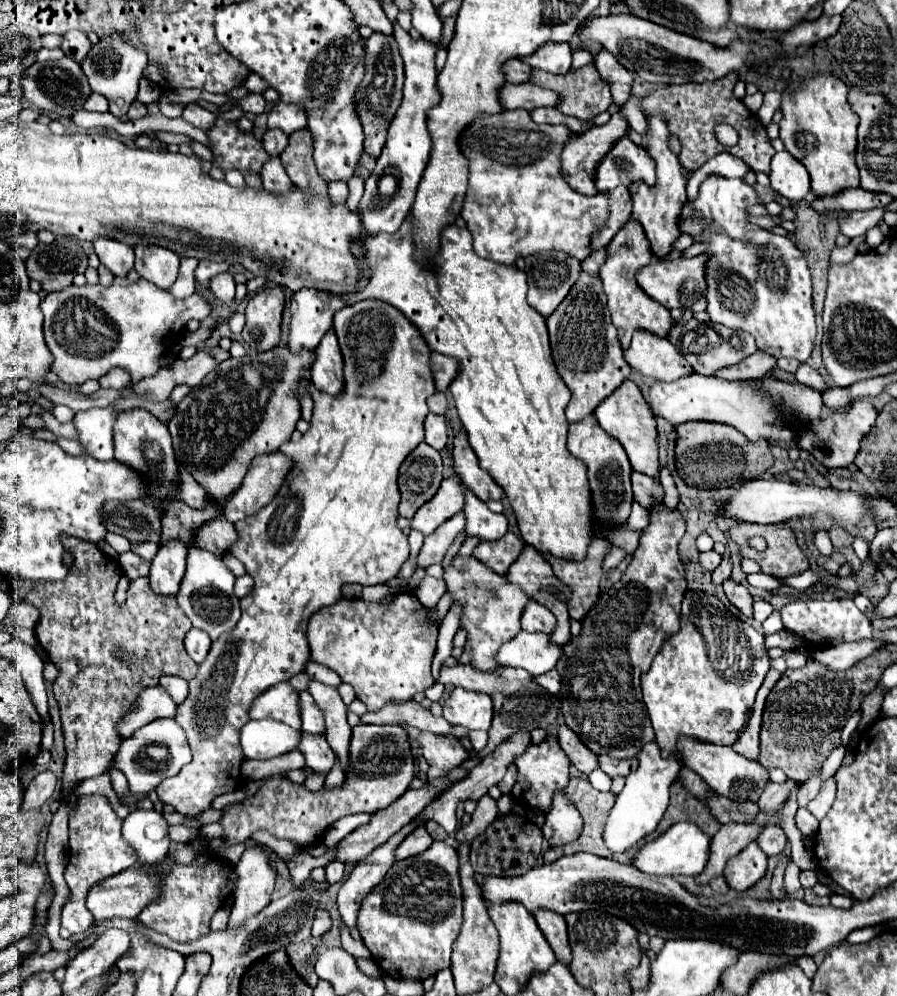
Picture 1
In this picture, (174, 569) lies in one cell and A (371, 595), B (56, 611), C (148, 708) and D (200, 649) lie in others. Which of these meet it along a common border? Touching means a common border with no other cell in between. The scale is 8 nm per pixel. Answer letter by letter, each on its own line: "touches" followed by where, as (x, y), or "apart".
A: apart
B: touches (155, 593)
C: apart
D: apart

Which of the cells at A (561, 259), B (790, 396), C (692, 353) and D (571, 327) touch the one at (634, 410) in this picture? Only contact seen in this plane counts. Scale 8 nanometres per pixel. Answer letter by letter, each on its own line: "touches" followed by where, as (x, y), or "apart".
A: apart
B: touches (652, 412)
C: apart
D: touches (607, 395)

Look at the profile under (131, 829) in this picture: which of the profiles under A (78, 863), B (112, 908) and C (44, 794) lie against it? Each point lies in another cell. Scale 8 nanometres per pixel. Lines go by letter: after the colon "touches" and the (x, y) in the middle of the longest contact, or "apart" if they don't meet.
A: touches (127, 843)
B: touches (149, 866)
C: apart

